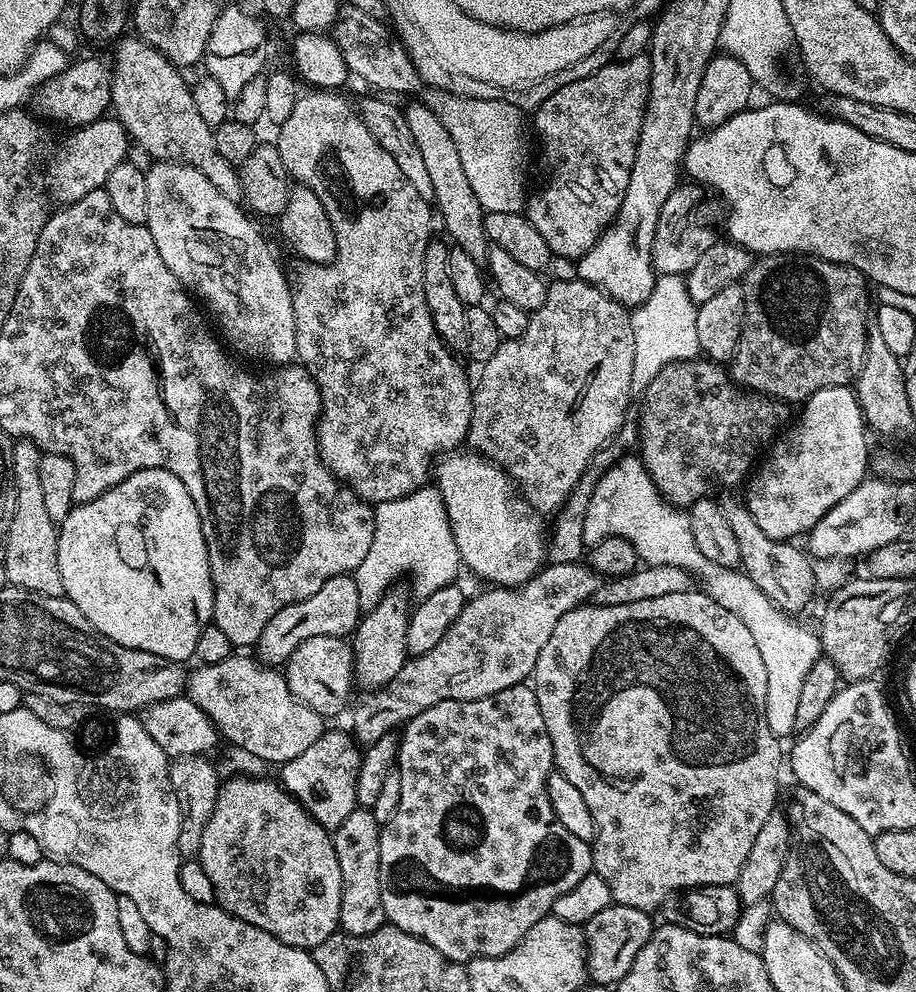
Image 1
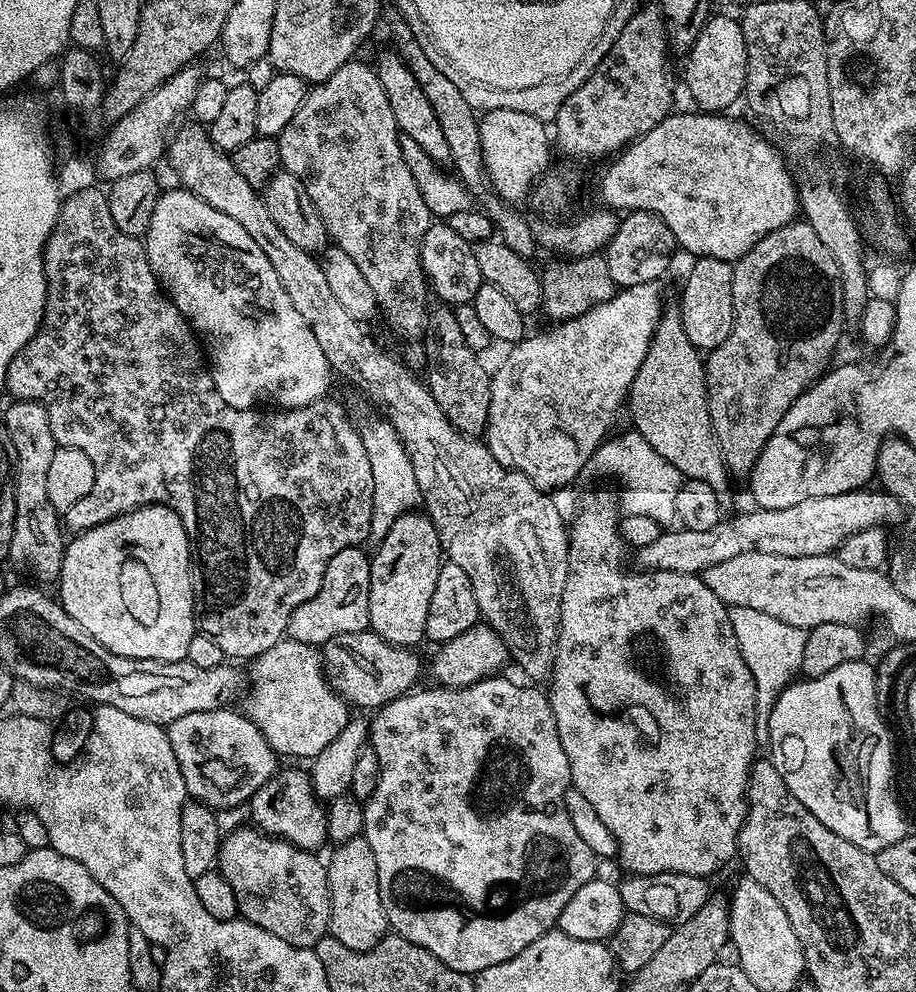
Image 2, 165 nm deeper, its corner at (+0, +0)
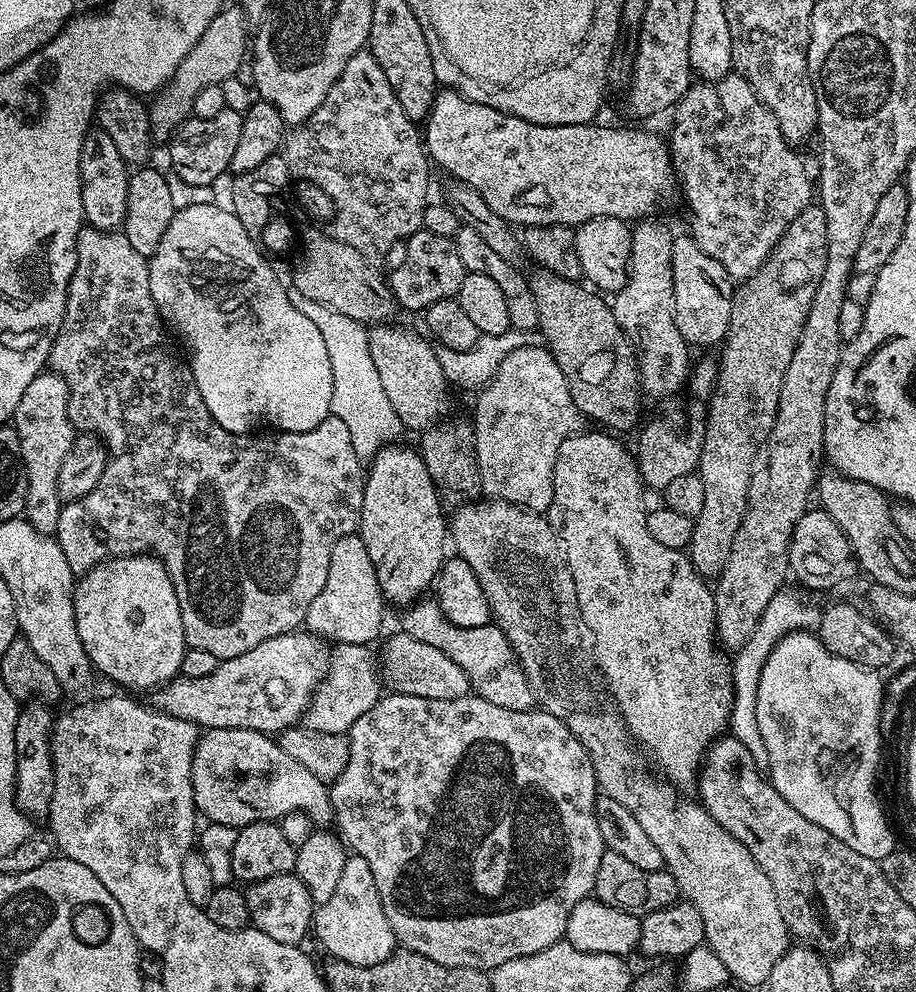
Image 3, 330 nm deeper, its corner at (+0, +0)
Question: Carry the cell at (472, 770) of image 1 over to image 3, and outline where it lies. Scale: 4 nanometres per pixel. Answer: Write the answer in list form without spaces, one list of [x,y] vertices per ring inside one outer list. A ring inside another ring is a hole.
[[[384,694],[346,735],[350,762],[346,762],[346,770],[330,785],[332,814],[335,823],[340,823],[338,832],[345,845],[370,865],[386,918],[397,941],[407,951],[422,954],[447,968],[491,970],[502,966],[502,962],[510,962],[510,958],[538,954],[564,940],[570,910],[593,895],[598,862],[602,862],[606,849],[598,831],[598,789],[592,757],[562,721],[543,710],[506,710],[506,706],[494,706],[494,702],[486,702],[486,698],[475,694],[453,700]]]

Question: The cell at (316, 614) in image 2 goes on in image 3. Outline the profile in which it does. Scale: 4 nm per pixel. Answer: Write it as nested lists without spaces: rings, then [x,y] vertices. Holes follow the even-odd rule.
[[[359,534],[338,538],[330,554],[330,574],[326,574],[326,586],[322,586],[322,594],[310,602],[303,627],[333,645],[371,645],[384,624],[384,608],[386,601],[380,594],[378,574],[374,574],[374,562],[370,562],[370,554],[362,538]]]

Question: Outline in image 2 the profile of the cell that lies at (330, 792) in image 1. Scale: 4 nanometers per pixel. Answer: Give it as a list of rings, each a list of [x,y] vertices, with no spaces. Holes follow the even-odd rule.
[[[281,767],[252,795],[250,807],[252,810],[251,823],[270,836],[276,836],[280,840],[288,840],[294,846],[305,850],[320,850],[323,844],[329,843],[328,813],[321,798],[312,788],[312,780],[305,769]]]

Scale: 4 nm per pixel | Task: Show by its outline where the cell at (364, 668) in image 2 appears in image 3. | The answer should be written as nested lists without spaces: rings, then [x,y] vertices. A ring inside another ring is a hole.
[[[403,630],[396,633],[384,644],[384,660],[382,656],[382,676],[393,693],[401,696],[417,696],[418,698],[438,698],[453,700],[469,695],[470,685],[462,666],[450,662],[442,650],[434,650],[434,646],[426,646],[426,642],[418,642],[418,638],[410,638]]]

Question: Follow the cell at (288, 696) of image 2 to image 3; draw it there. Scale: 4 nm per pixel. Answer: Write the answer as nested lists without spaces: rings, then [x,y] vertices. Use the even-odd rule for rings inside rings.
[[[338,644],[331,649],[330,659],[328,661],[328,673],[325,674],[324,680],[316,687],[316,693],[312,696],[312,701],[308,704],[308,711],[302,717],[303,727],[321,732],[322,734],[345,735],[378,702],[382,695],[382,676],[378,671],[378,660],[372,657],[373,649],[367,644]]]

